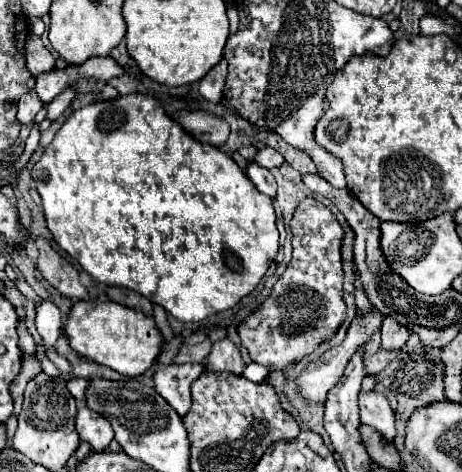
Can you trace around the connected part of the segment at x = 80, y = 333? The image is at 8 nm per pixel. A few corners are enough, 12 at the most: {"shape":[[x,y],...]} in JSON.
{"shape":[[78,301],[64,333],[80,357],[126,377],[152,369],[152,317]]}

